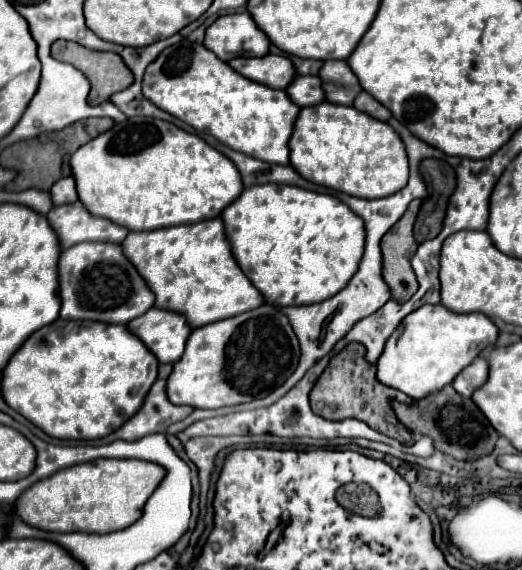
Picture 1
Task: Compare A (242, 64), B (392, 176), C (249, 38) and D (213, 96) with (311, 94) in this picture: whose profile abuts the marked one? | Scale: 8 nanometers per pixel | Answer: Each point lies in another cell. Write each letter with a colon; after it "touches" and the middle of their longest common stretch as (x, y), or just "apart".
A: touches (292, 81)
B: touches (312, 105)
C: apart
D: touches (291, 98)

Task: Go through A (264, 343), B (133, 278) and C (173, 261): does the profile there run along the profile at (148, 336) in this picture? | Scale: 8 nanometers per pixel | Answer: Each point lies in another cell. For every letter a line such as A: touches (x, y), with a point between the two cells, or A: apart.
A: touches (184, 347)
B: touches (140, 315)
C: touches (178, 312)

